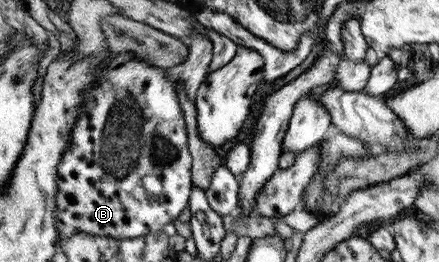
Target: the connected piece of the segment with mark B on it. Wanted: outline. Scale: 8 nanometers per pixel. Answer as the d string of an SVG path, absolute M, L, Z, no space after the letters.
M129 50L122 52L109 52L107 60L97 66L97 80L84 91L84 105L79 108L79 116L71 130L71 140L57 164L57 238L59 241L70 239L75 232L84 232L96 237L109 237L114 241L124 241L128 238L138 238L162 231L163 225L173 223L181 211L188 206L191 195L192 180L192 155L187 144L187 128L185 116L176 93L173 80L165 74L164 68L153 66L143 58Z

